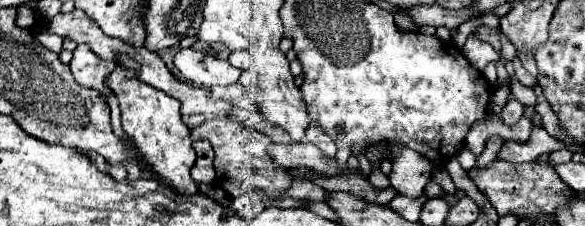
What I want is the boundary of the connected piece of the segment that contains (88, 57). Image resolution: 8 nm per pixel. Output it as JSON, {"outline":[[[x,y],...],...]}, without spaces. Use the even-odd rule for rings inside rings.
{"outline":[[[82,43],[74,49],[74,57],[70,61],[70,69],[72,69],[74,79],[82,87],[98,89],[104,97],[110,95],[106,77],[114,71],[114,67],[116,67],[116,63],[108,63],[108,61],[100,59],[98,55],[94,55],[94,51],[86,43]]]}

